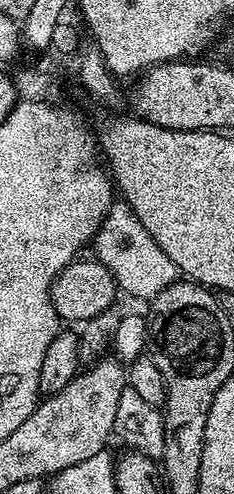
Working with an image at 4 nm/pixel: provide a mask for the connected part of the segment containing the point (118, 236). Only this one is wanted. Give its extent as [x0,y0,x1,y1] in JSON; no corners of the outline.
[93,202,178,300]

